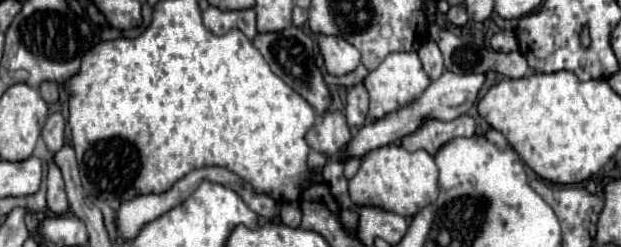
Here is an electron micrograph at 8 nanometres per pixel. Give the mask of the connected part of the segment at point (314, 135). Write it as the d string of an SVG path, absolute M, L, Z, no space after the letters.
M329 112L323 118L321 126L307 132L305 140L313 150L317 150L329 158L337 156L345 148L345 144L351 140L351 134L349 134L349 128L345 122L345 114Z

